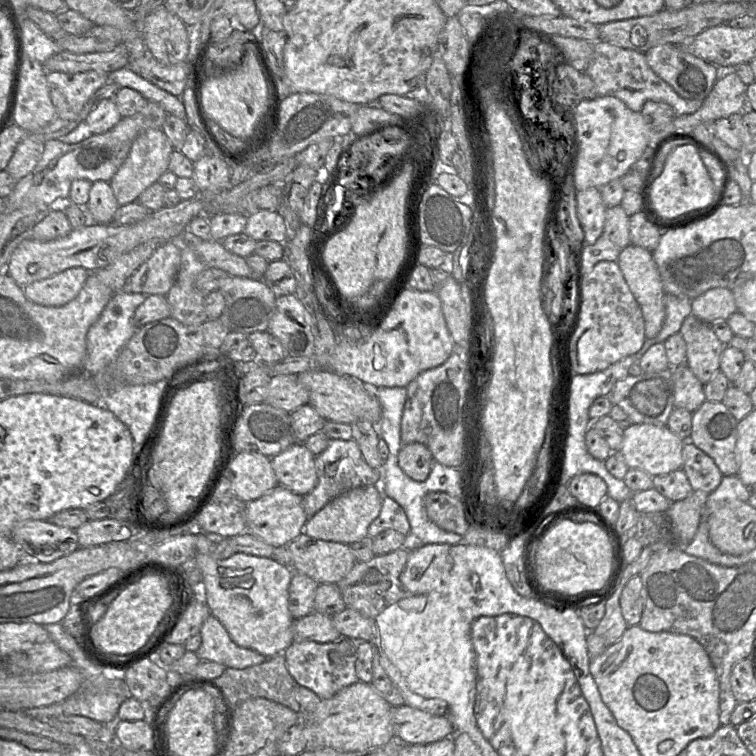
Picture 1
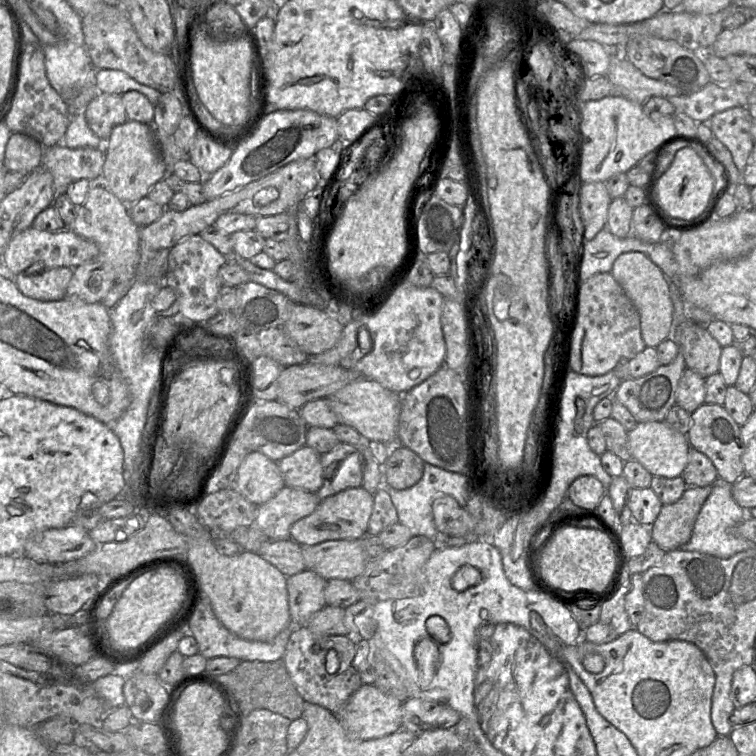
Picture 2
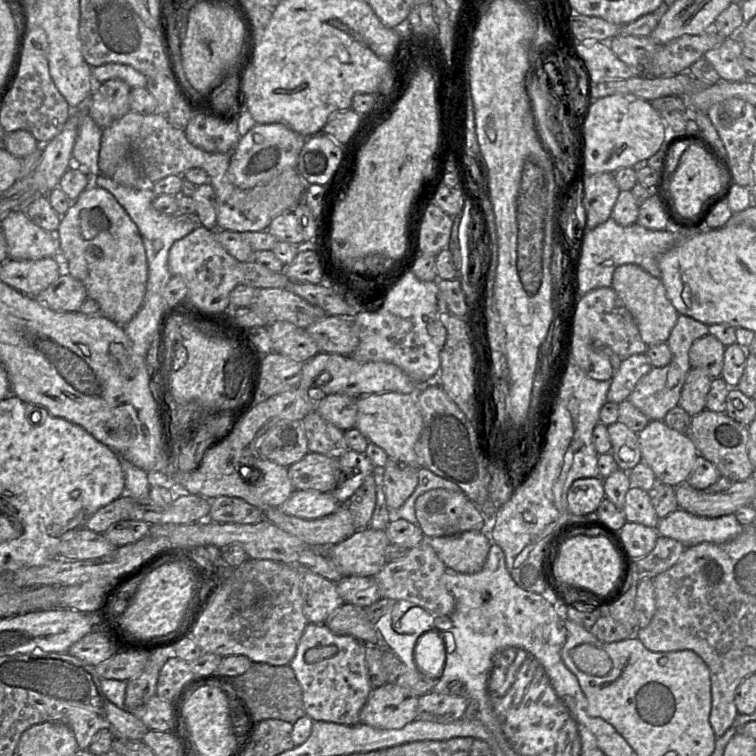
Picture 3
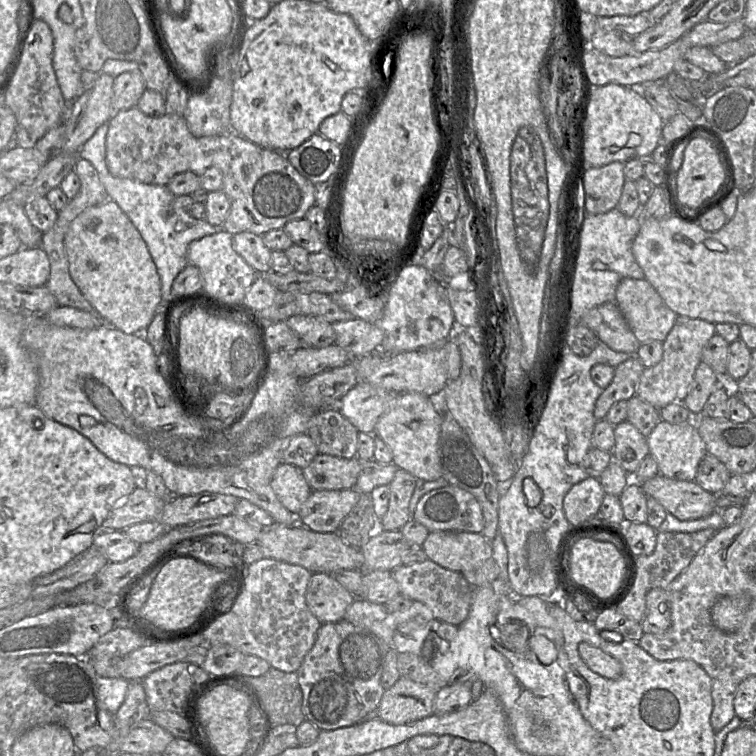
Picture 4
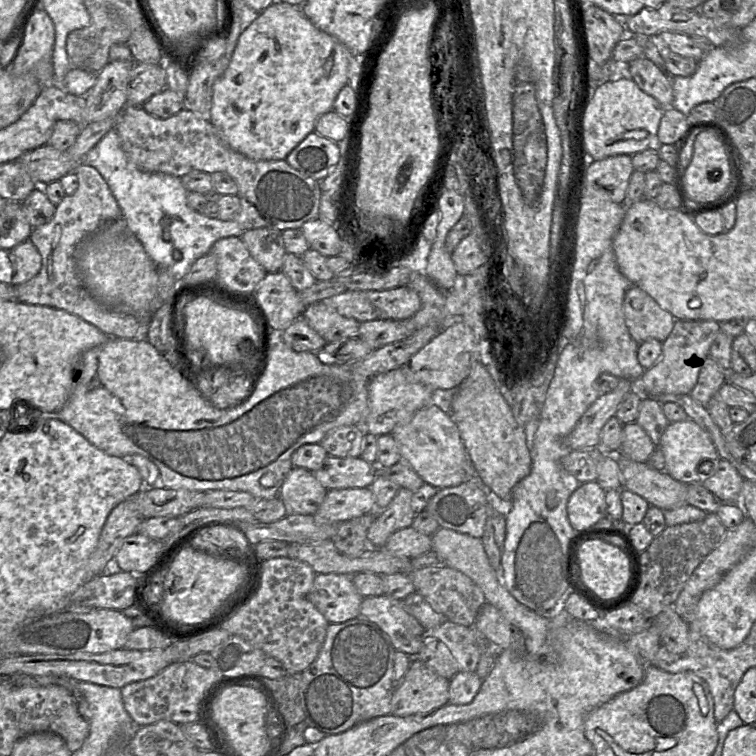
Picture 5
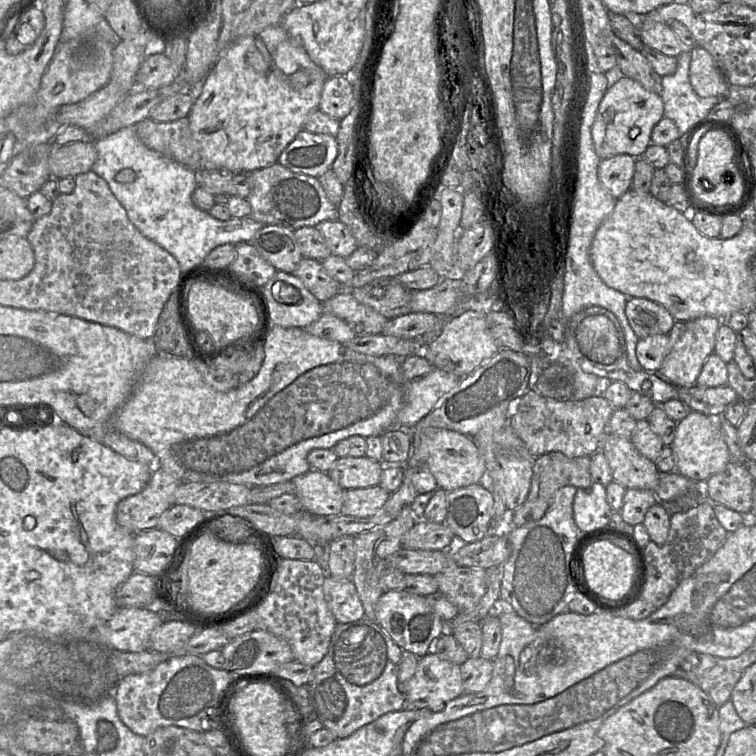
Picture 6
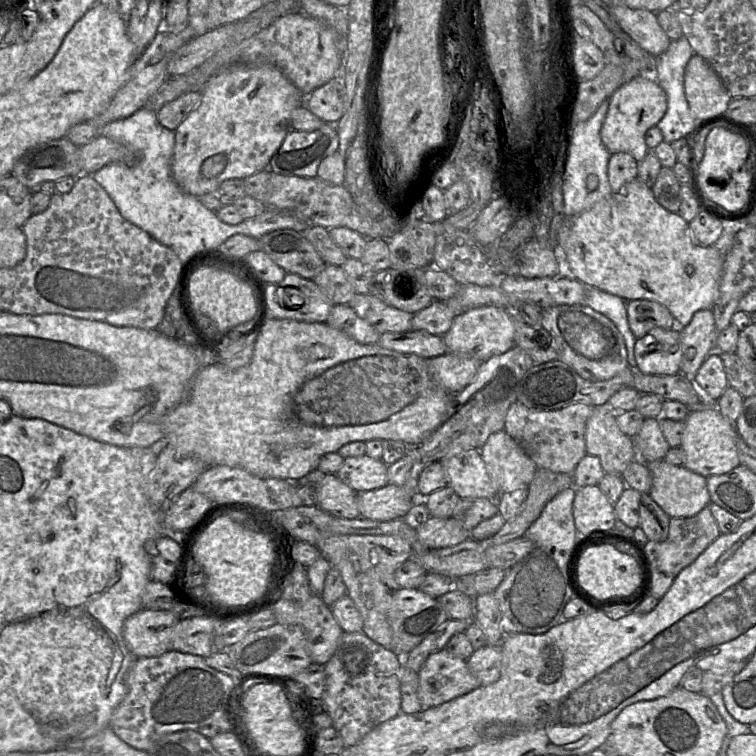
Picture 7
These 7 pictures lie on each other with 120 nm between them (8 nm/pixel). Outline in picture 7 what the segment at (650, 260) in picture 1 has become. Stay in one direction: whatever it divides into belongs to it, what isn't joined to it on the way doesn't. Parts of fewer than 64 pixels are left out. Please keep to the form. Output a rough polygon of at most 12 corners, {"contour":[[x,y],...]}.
{"contour":[[650,300],[627,304],[639,339],[653,328],[677,327],[670,311]]}

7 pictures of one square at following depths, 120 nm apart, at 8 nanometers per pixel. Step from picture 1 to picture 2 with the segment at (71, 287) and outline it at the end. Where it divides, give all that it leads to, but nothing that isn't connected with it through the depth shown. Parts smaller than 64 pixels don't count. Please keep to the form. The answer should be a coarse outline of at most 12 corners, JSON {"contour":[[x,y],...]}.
{"contour":[[71,267],[13,277],[26,296],[64,299],[73,276]]}

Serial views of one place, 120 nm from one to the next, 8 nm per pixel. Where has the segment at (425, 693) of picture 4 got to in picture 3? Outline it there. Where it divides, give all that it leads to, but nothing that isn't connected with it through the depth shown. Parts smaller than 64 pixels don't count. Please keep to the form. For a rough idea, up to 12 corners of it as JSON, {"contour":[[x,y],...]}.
{"contour":[[395,684],[373,688],[360,722],[398,729],[416,719],[419,696]]}

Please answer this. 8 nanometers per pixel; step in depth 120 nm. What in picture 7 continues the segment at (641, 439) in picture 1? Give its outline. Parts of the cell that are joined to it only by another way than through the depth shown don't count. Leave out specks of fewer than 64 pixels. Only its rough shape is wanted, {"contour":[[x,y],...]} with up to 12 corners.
{"contour":[[718,408],[690,412],[684,466],[704,477],[740,465],[734,423]]}

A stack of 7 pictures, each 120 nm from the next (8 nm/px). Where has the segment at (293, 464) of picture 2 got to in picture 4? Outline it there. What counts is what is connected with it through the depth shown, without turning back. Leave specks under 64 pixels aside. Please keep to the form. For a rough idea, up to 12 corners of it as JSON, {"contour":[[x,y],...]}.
{"contour":[[318,454],[302,469],[312,491],[353,489],[361,461]]}

